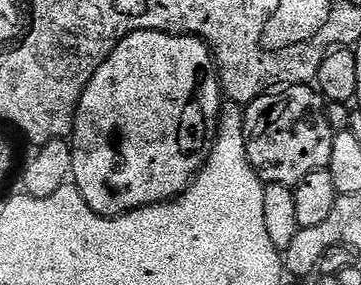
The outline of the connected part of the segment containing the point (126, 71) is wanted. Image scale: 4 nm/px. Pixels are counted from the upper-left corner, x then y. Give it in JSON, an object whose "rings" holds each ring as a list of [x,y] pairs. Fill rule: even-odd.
{"rings":[[[133,32],[127,38],[118,40],[115,50],[99,66],[99,70],[91,78],[91,82],[83,90],[81,101],[77,107],[77,117],[73,119],[71,147],[73,149],[72,183],[77,185],[79,194],[91,206],[93,212],[100,216],[121,216],[125,212],[133,212],[137,208],[146,208],[152,204],[162,204],[164,200],[175,200],[190,184],[194,176],[201,171],[205,159],[213,149],[213,141],[217,139],[217,125],[223,111],[223,93],[221,78],[217,71],[217,62],[213,51],[200,36],[179,36],[172,32]]]}

